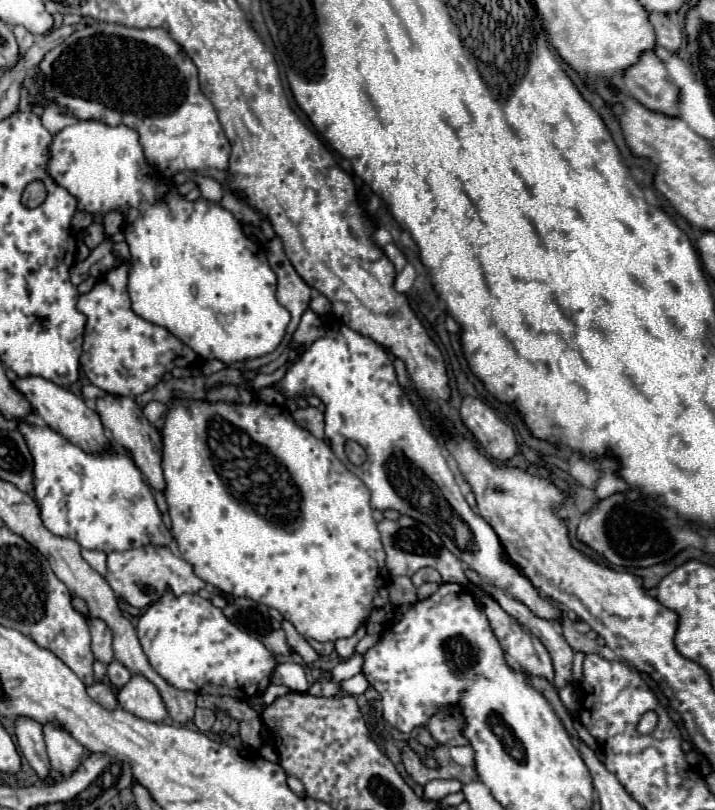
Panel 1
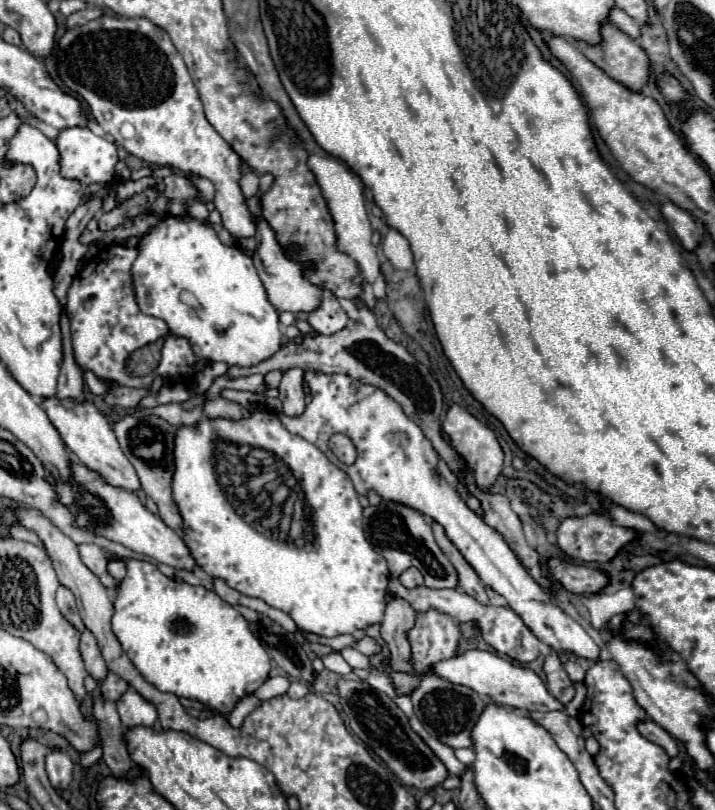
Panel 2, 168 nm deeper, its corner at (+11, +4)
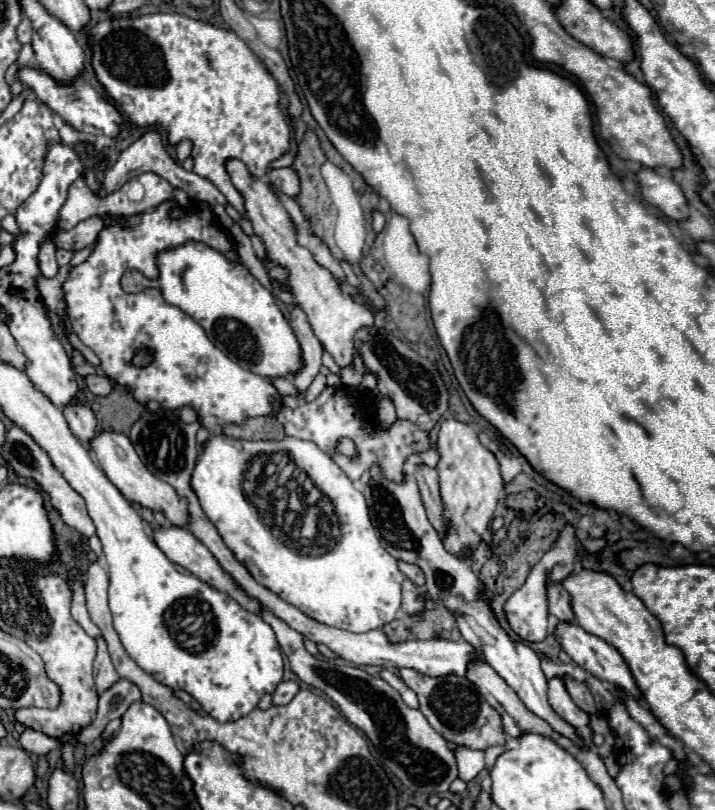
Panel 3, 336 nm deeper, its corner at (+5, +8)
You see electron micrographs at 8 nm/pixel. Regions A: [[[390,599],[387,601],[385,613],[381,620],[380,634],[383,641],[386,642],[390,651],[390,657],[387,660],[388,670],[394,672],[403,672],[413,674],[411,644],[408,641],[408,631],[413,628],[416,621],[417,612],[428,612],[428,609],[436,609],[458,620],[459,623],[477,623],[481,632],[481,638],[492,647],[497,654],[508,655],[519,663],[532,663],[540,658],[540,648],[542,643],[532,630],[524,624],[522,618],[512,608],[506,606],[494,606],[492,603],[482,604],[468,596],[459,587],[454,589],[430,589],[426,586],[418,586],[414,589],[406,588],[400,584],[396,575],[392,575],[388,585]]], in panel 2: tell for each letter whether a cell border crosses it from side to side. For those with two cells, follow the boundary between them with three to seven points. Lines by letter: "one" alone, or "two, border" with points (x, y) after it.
A: two, border (391, 598), (393, 596), (402, 597), (416, 612)

